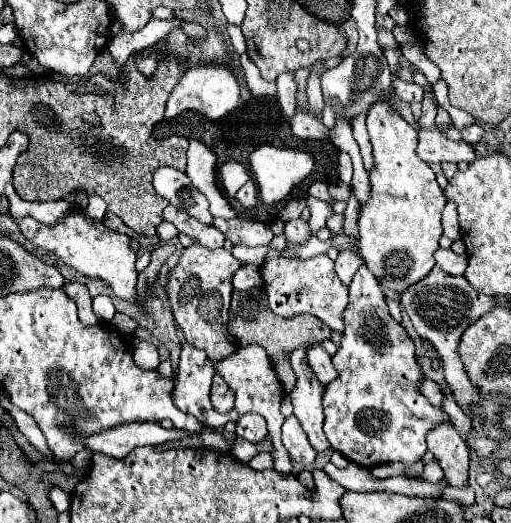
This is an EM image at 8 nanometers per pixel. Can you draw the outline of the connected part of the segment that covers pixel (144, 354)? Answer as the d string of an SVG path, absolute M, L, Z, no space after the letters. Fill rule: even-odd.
M135 340L133 362L137 368L157 368L159 366L157 348L147 340Z

